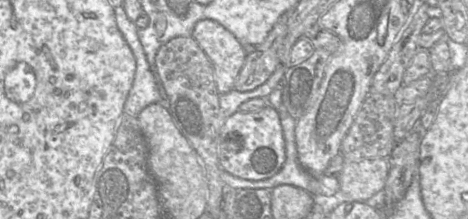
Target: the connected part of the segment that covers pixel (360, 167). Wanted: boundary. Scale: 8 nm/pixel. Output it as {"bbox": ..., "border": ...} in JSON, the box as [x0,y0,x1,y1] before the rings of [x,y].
{"bbox":[338,158,388,203],"border":[[[372,158],[360,162],[344,160],[338,174],[340,191],[348,196],[349,201],[371,203],[383,190],[388,172],[388,158]]]}

